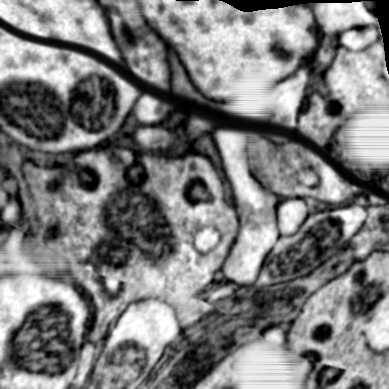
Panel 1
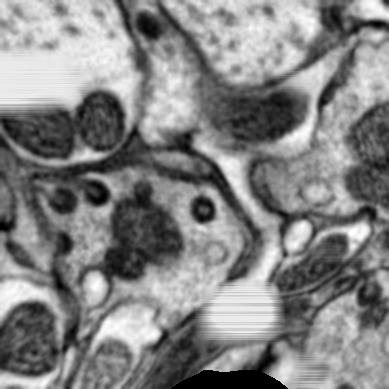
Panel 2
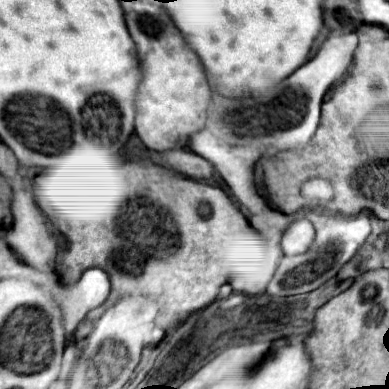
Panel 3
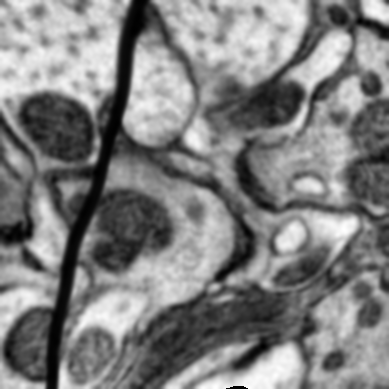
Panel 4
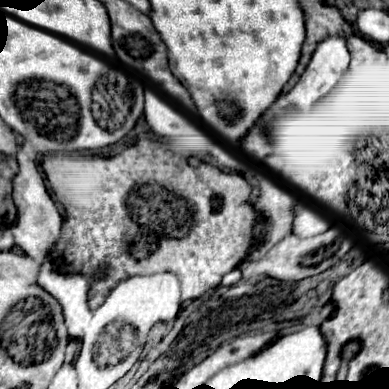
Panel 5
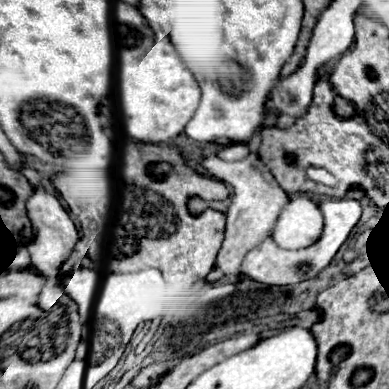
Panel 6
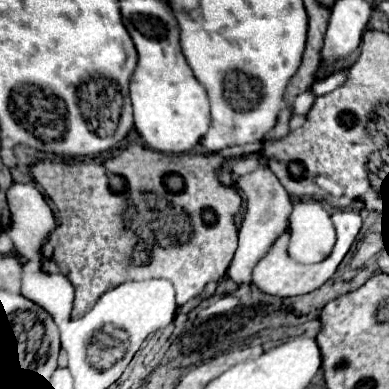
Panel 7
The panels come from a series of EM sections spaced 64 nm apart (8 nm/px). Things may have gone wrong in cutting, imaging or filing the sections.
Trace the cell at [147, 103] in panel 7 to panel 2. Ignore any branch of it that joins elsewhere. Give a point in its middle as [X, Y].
[173, 99]

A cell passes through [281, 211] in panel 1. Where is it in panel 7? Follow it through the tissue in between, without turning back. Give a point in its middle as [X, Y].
[312, 235]

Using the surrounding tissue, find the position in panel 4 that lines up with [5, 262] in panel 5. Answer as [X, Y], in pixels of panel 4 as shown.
[15, 273]

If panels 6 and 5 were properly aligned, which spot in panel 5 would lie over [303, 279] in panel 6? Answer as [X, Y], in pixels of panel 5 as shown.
[323, 270]

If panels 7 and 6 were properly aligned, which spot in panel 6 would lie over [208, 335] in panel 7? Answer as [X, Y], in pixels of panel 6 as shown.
[200, 324]

